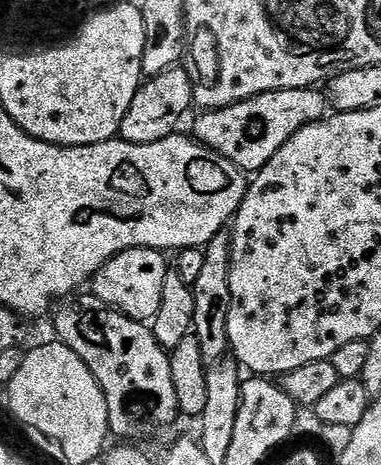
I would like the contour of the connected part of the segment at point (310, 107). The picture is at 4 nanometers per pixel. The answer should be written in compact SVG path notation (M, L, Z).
M321 88L268 91L252 99L244 99L232 107L207 109L194 121L193 136L212 151L224 155L247 175L262 169L308 123L321 121L328 113L328 97Z

